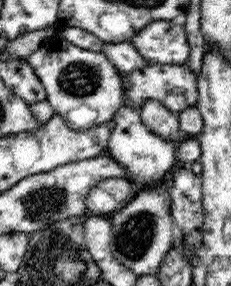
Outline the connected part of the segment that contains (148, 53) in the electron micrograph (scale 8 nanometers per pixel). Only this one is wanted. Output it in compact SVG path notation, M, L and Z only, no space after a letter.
M180 20L151 21L130 42L149 64L186 66L190 59L190 44Z

